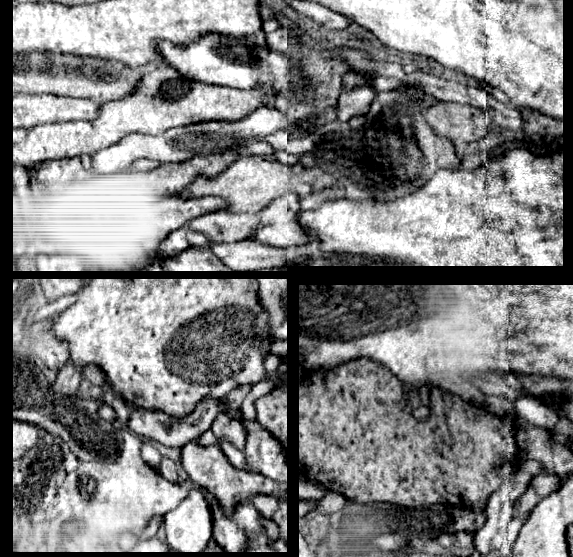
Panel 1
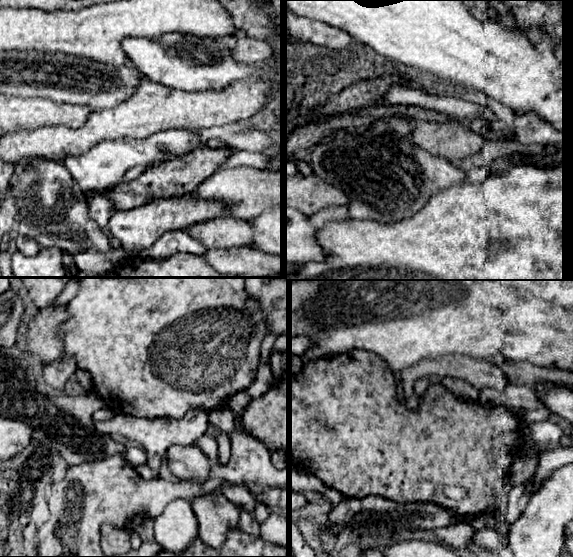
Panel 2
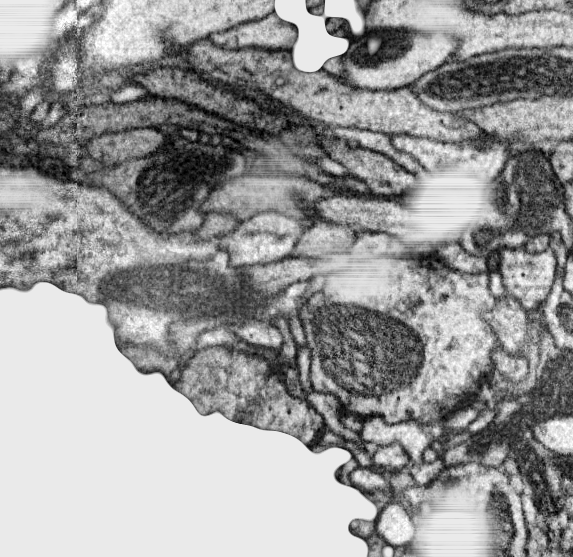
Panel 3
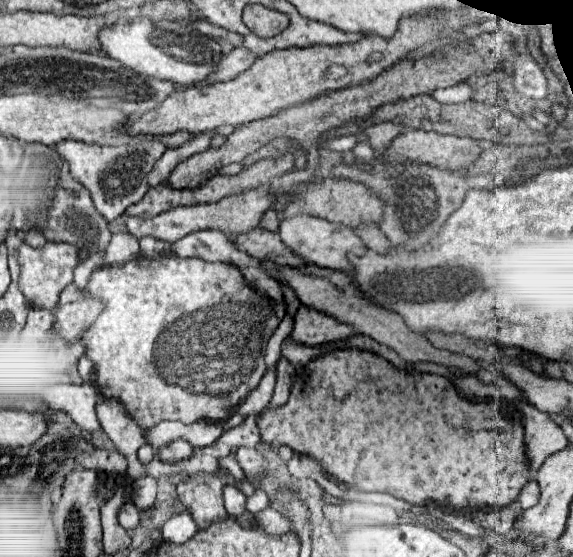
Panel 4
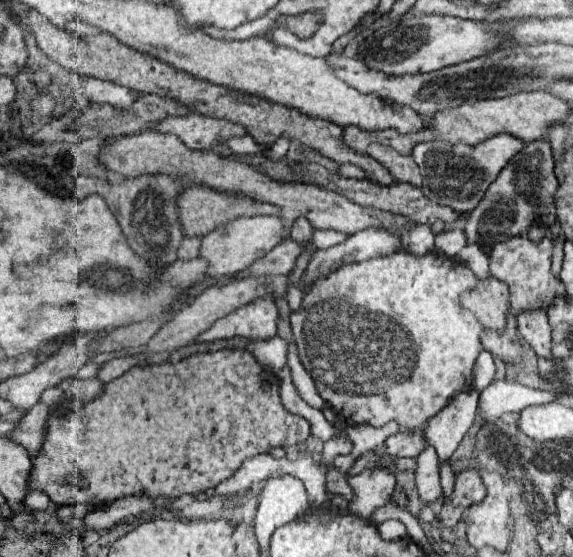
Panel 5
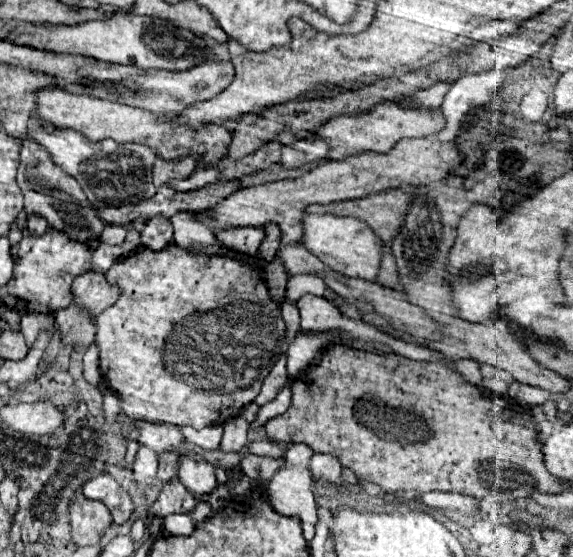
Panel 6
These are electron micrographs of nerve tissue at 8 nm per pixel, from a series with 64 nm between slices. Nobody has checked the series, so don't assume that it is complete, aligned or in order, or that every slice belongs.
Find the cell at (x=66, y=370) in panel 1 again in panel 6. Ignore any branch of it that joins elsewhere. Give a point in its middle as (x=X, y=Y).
(x=77, y=330)

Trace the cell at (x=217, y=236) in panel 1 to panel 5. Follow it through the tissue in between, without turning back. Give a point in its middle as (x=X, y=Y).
(x=282, y=259)

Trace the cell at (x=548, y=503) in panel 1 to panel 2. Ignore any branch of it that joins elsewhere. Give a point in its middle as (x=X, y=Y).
(x=537, y=538)

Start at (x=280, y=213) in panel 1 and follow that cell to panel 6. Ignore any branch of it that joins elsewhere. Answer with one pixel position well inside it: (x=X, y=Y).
(x=344, y=244)

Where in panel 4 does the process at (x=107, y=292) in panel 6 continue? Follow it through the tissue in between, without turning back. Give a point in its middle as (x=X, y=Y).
(x=76, y=312)

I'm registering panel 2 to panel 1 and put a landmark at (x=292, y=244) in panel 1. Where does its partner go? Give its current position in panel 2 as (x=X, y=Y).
(x=291, y=257)

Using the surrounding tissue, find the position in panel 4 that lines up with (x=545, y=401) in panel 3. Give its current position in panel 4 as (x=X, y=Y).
(x=27, y=401)

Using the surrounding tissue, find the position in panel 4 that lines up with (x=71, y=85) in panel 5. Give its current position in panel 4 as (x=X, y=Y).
(x=501, y=85)

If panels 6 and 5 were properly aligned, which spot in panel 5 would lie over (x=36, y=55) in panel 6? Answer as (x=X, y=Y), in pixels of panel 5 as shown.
(x=536, y=55)

